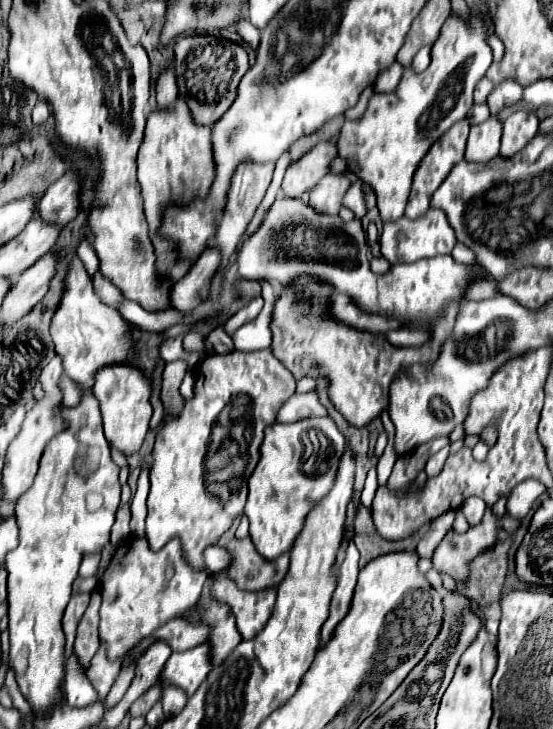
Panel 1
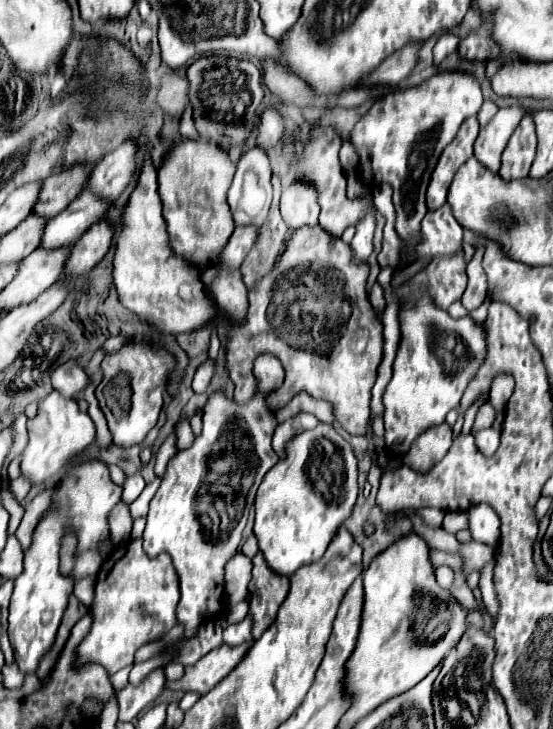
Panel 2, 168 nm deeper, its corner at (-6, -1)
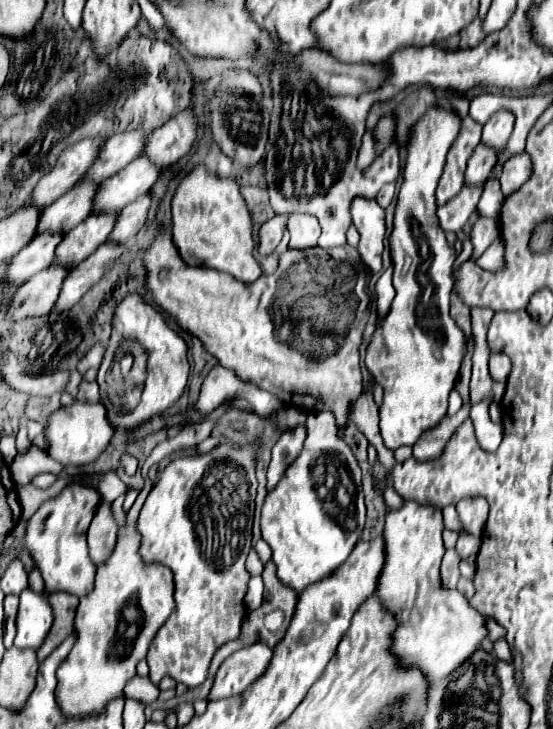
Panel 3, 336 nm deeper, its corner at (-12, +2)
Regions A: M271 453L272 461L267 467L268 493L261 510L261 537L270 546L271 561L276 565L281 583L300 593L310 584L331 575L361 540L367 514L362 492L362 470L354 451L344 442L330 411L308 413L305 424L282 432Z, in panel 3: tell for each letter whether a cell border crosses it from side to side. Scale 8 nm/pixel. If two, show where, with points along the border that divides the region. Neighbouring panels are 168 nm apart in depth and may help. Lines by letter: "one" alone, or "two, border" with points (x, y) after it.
A: two, border (305, 424), (306, 437), (299, 453), (288, 465), (275, 485), (268, 491)

